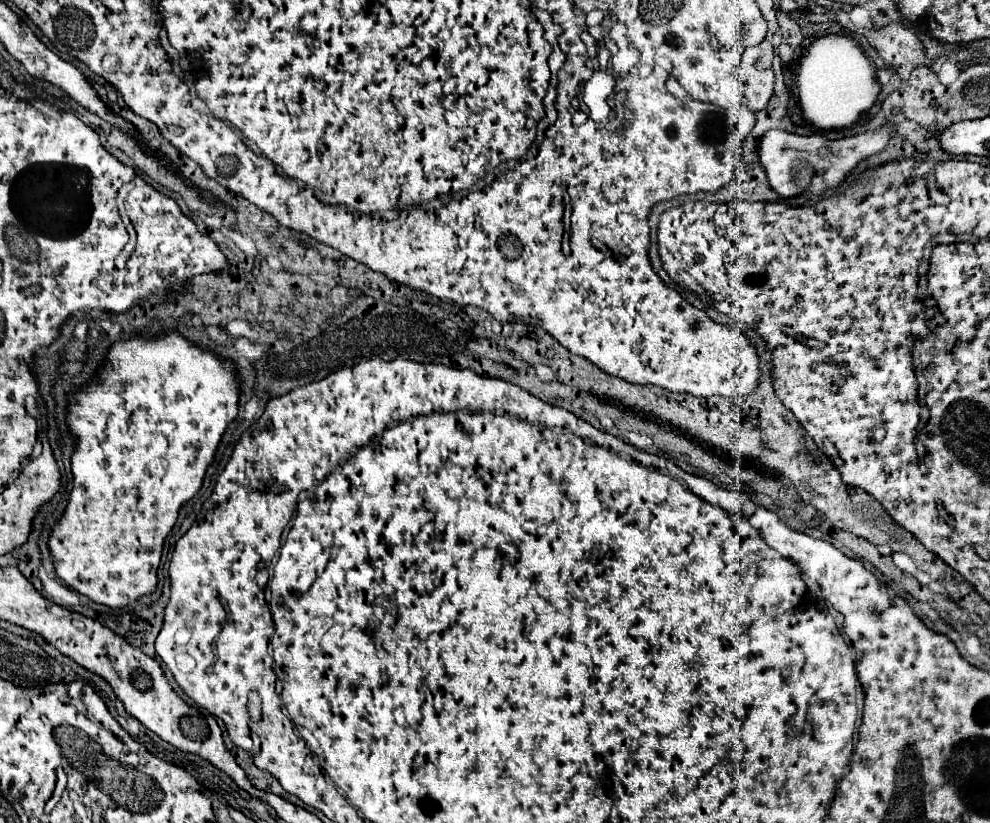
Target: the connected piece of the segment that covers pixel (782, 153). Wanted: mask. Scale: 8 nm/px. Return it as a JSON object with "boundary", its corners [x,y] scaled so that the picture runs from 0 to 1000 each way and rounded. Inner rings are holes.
{"boundary":[[[778,158],[766,173],[766,192],[774,209],[778,228],[790,241],[822,241],[855,221],[861,207],[871,194],[891,185],[897,170],[899,160],[873,160],[848,170],[836,170],[832,165],[806,165],[794,158]]]}

